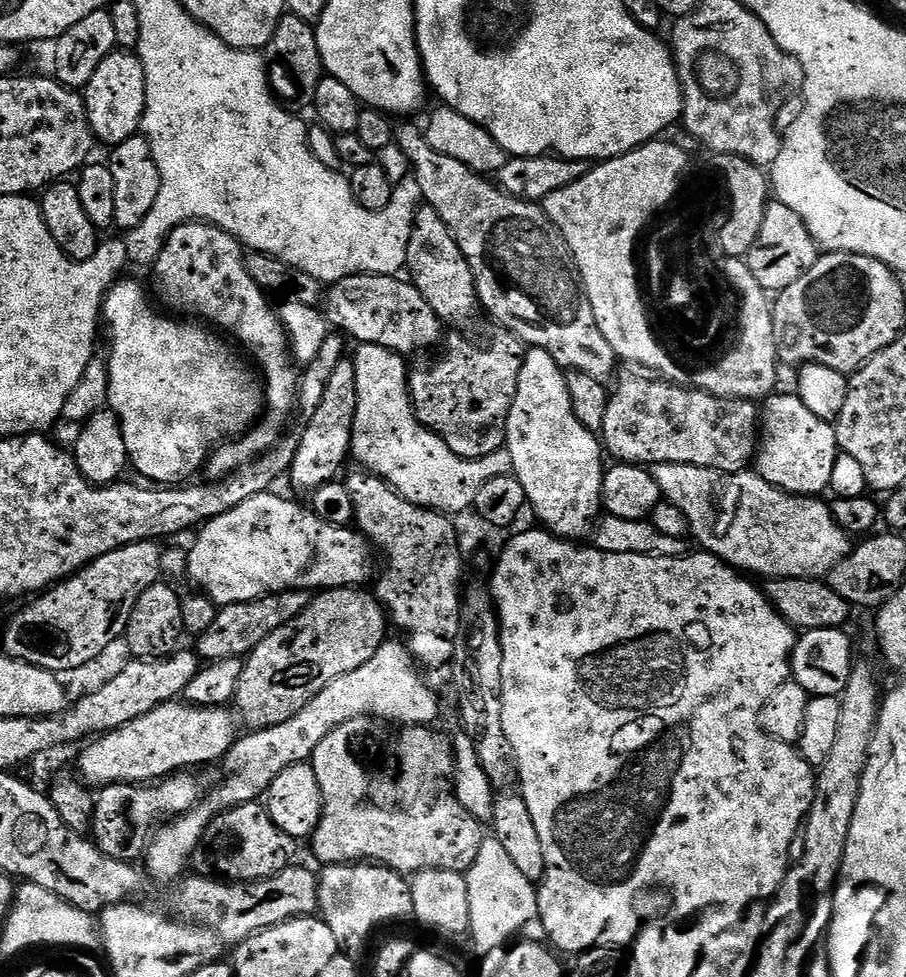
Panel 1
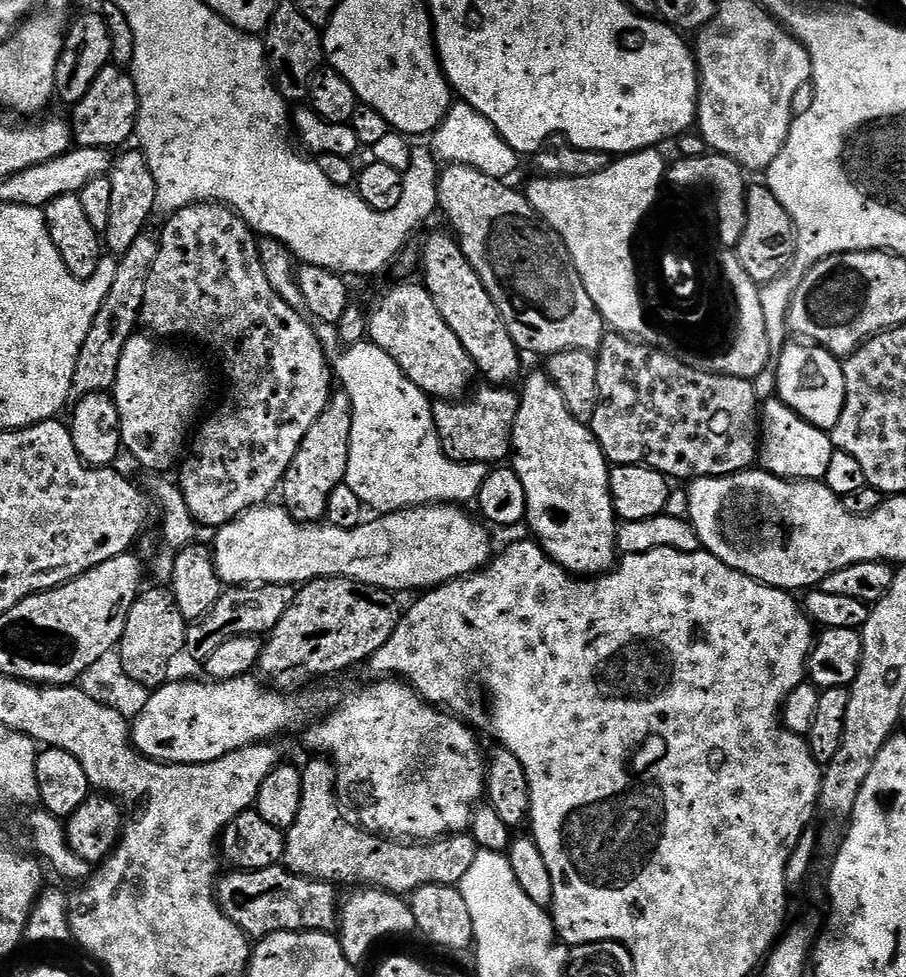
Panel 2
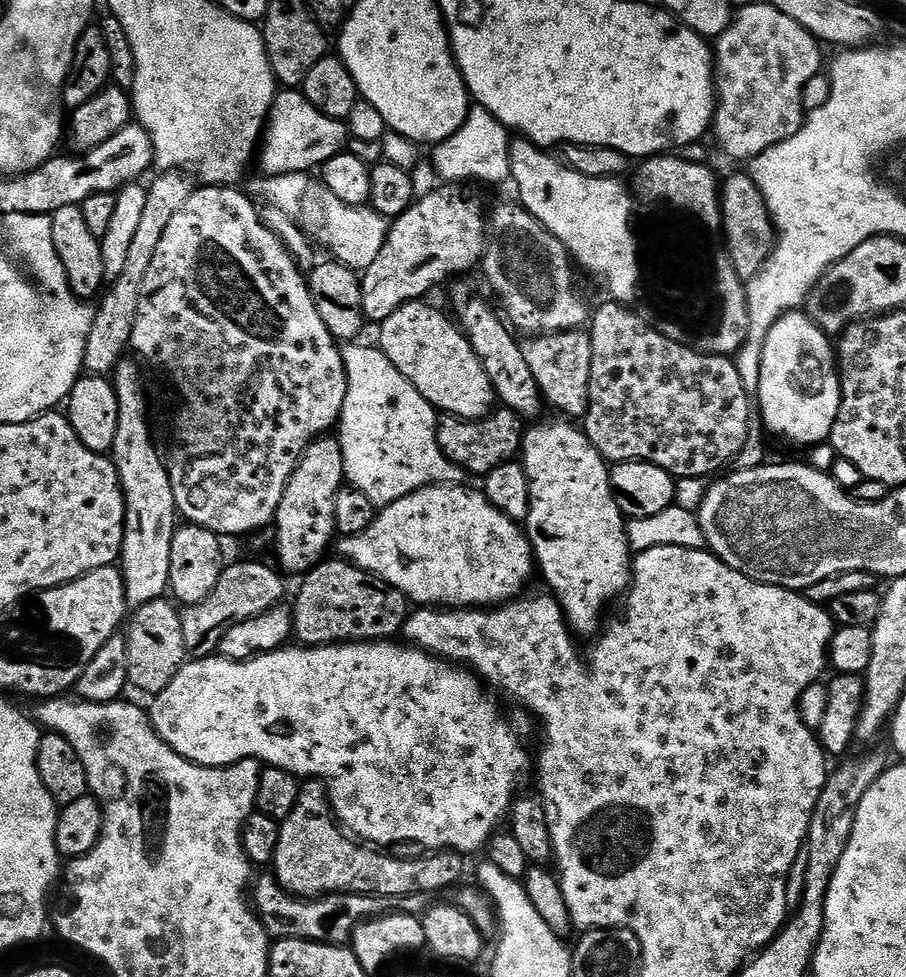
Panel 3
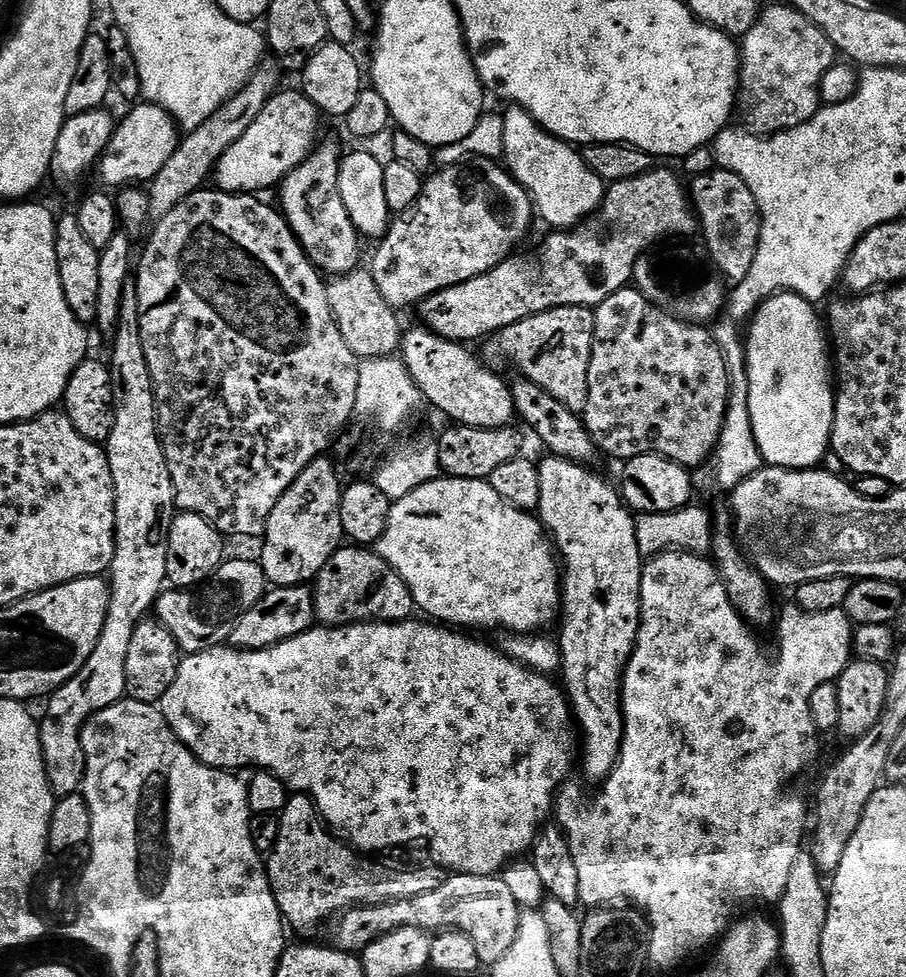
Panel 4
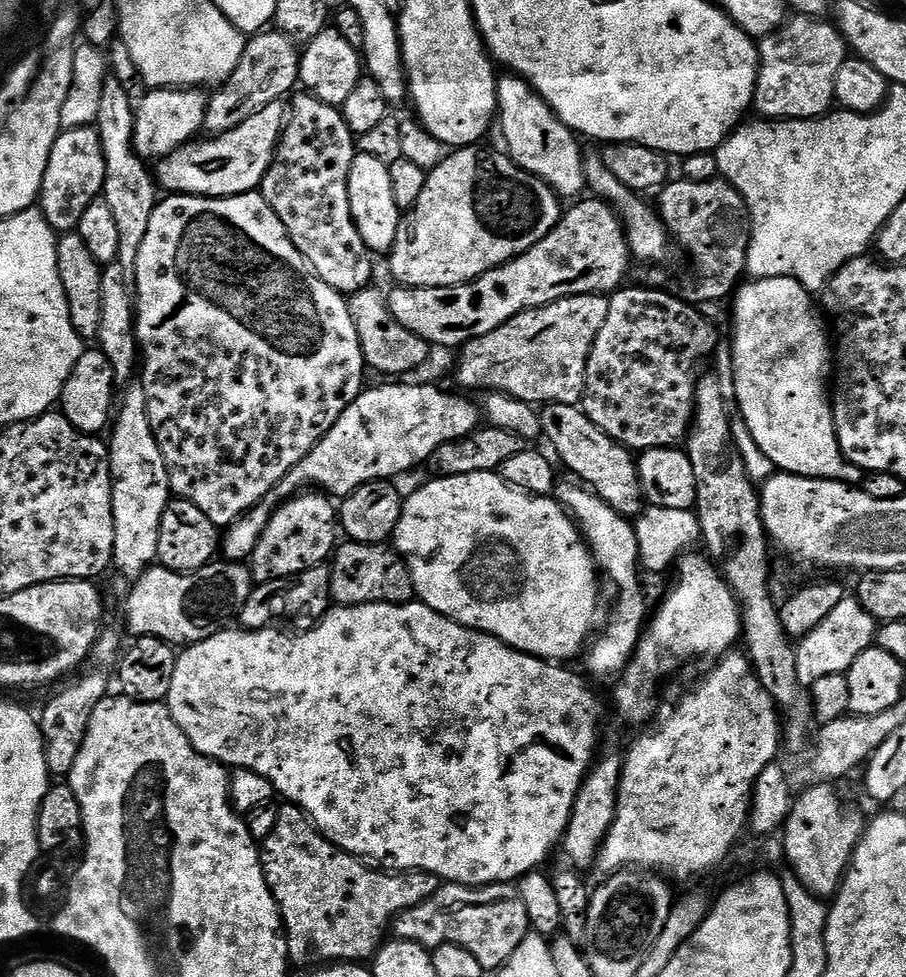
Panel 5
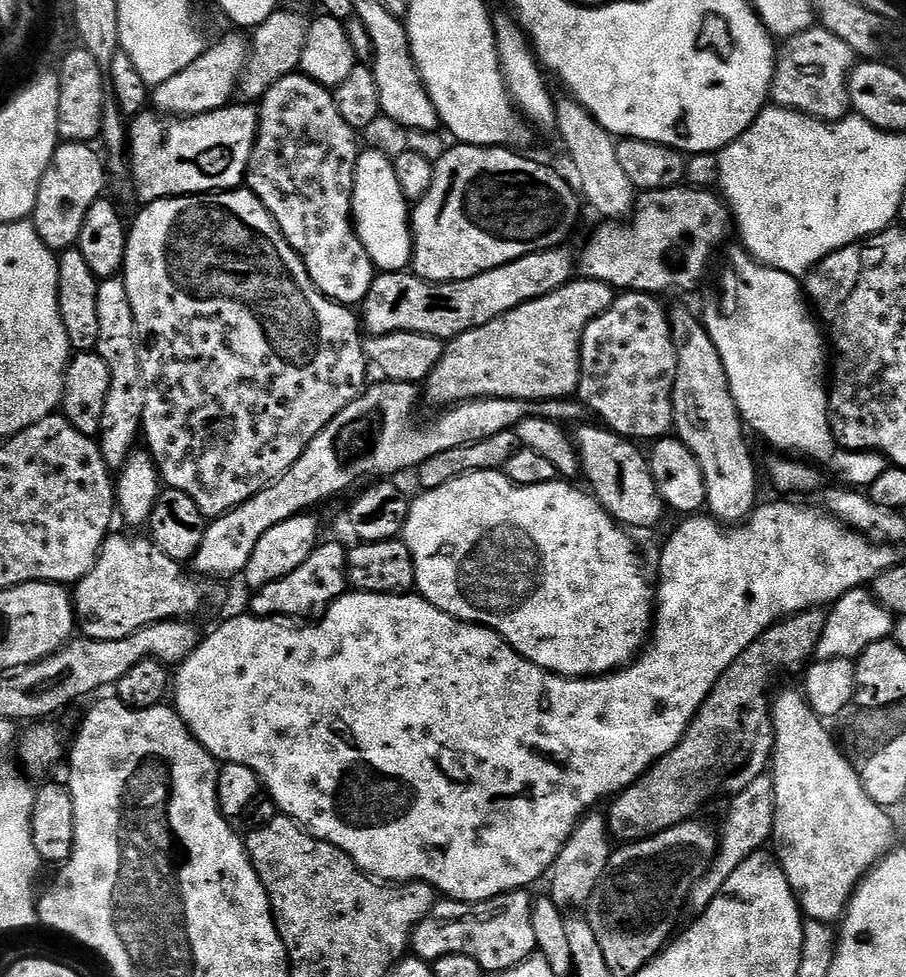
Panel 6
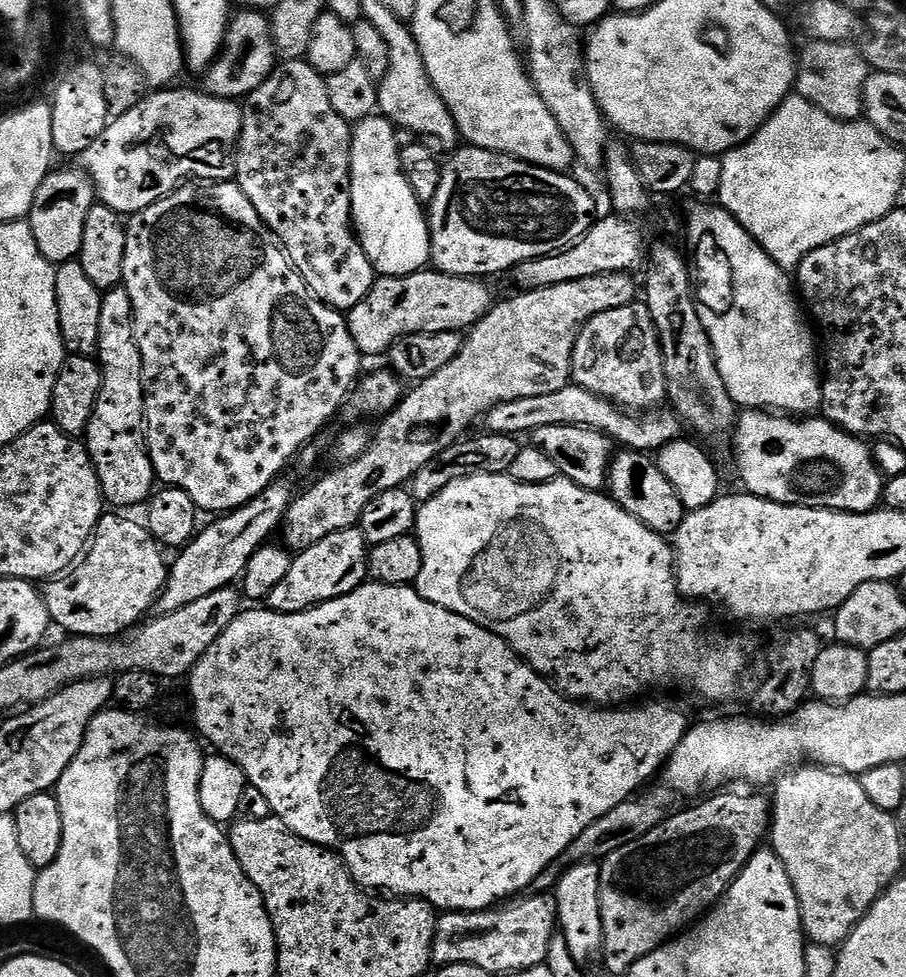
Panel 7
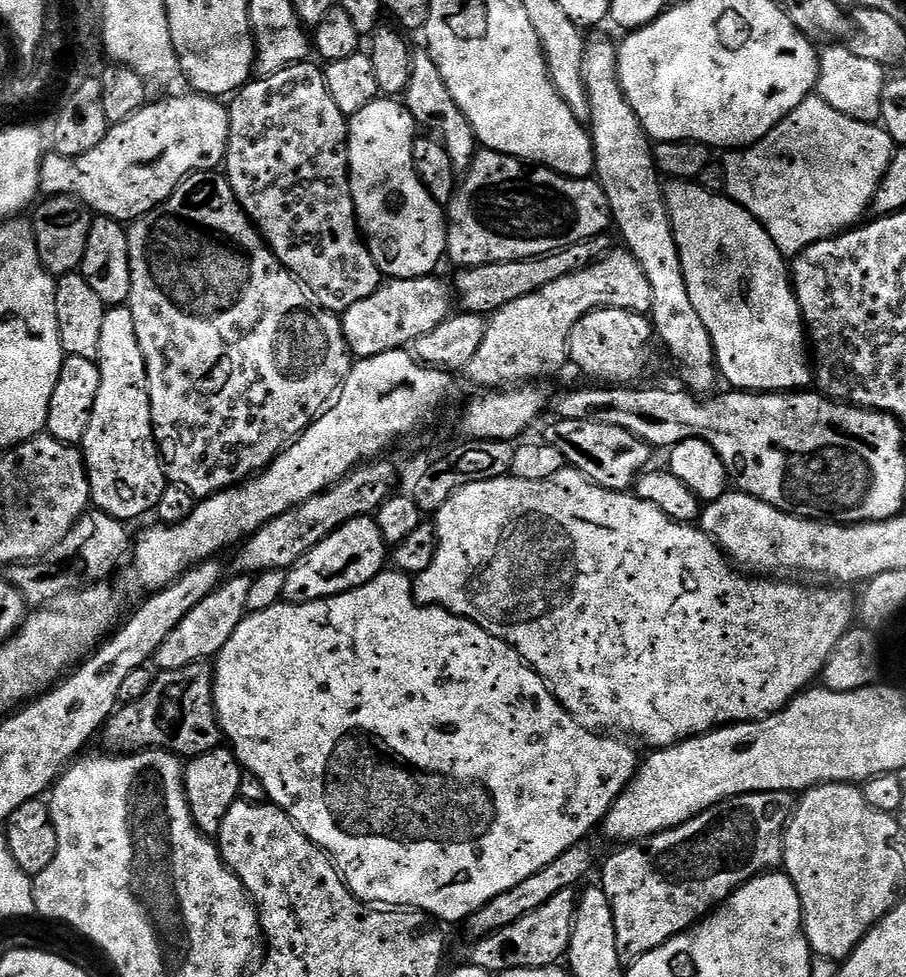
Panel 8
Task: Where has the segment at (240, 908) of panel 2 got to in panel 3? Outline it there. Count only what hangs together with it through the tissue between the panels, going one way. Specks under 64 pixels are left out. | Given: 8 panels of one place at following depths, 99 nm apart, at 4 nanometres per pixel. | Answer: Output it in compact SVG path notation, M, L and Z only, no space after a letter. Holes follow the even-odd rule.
M257 875L248 885L247 897L250 907L256 913L257 920L262 922L262 926L268 932L269 937L276 940L309 940L319 944L339 944L347 945L351 941L352 933L360 924L367 920L376 920L380 916L405 912L407 916L420 916L429 907L430 900L427 900L423 891L409 892L407 896L378 896L371 892L329 892L322 896L305 898L296 896L292 892L286 891L280 883L276 881L275 875Z

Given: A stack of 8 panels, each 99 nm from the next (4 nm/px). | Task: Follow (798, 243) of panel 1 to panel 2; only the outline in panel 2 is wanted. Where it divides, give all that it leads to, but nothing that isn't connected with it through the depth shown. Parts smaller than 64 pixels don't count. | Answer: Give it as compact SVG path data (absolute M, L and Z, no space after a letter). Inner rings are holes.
M749 183L746 188L746 226L735 254L742 264L742 269L755 284L769 284L781 279L784 272L793 263L796 254L796 227L792 224L790 214L786 214L786 206L774 198L767 183Z

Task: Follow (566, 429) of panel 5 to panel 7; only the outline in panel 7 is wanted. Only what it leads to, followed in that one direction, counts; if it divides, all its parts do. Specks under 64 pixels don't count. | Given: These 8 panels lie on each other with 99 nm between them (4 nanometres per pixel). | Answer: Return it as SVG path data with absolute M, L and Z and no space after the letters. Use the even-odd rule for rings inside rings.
M631 450L617 451L613 455L612 465L608 467L606 488L612 501L622 506L626 514L634 514L634 518L650 526L650 530L654 530L659 536L671 537L678 530L678 526L682 526L686 515L682 498L678 498L674 486L670 486L666 474L662 474L662 470L649 453Z

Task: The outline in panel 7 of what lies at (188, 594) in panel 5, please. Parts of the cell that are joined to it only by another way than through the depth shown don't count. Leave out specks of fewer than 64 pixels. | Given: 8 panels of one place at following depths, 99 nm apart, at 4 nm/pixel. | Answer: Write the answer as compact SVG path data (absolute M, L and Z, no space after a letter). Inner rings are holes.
M108 510L96 523L95 533L82 557L71 570L47 581L42 595L53 625L65 628L69 637L103 636L115 638L139 625L153 611L157 598L168 581L169 561L164 561L165 549L157 544L143 523L131 520L131 515Z

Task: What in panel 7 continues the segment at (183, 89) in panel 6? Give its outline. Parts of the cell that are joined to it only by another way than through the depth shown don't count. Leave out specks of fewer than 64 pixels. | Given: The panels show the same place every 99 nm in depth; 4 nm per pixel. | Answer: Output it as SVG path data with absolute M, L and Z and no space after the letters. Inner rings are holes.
M240 10L231 17L228 25L228 39L216 57L211 68L203 73L203 91L209 96L217 96L223 100L239 101L246 98L262 82L266 82L278 64L276 44L272 40L272 22L263 11Z

